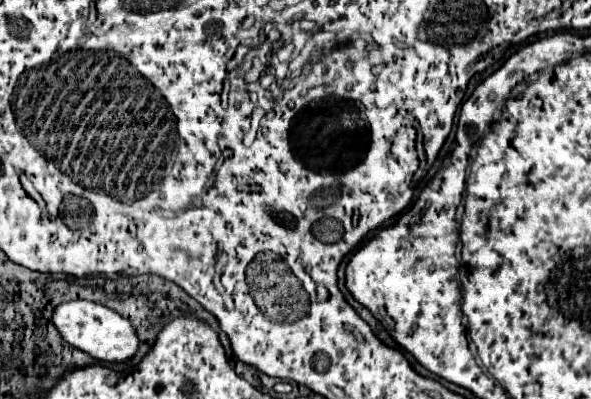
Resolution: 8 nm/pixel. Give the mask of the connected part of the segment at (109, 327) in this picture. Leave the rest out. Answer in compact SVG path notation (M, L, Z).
M73 300L55 308L53 322L61 336L75 348L87 352L101 362L127 362L139 348L139 338L133 324L115 310L89 300Z

